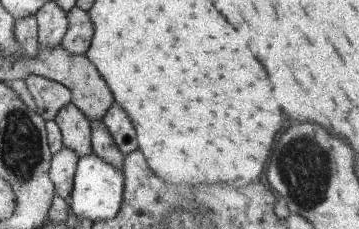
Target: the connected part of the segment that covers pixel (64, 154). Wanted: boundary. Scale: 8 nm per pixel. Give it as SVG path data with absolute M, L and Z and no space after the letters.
M67 147L61 149L59 153L52 154L49 177L55 185L55 193L63 199L71 197L71 193L73 193L78 161L77 153Z

